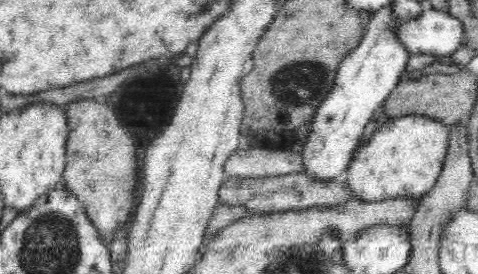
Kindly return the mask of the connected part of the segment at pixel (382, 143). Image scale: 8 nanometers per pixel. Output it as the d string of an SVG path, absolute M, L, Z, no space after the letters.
M424 115L391 117L370 136L368 143L354 153L346 169L346 188L359 201L395 198L419 199L435 186L449 146L449 129L437 119Z

